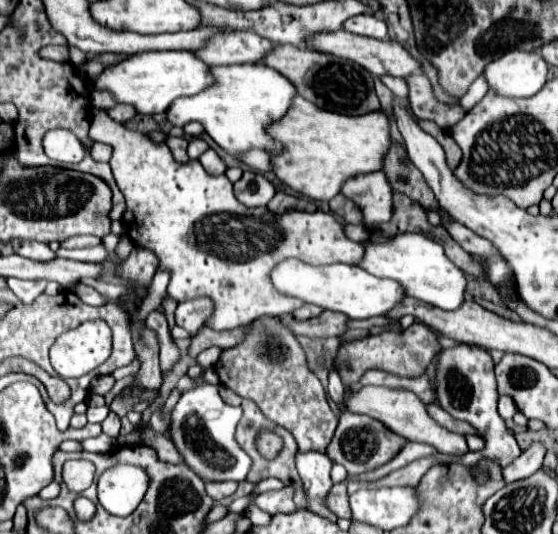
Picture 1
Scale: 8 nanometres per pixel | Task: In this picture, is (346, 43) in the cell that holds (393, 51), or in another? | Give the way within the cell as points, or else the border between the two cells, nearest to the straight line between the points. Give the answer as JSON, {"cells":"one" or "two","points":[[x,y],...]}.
{"cells":"one","points":[[369,46]]}

